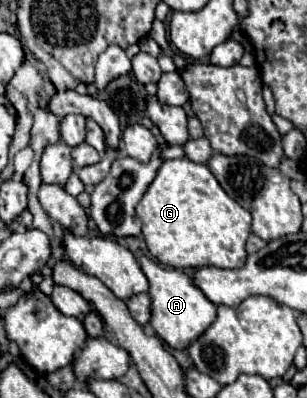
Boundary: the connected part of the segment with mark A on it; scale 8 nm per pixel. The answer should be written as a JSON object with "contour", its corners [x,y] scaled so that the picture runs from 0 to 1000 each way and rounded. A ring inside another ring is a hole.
{"contour":[[[463,646],[456,671],[489,706],[495,746],[495,822],[508,842],[560,877],[599,882],[625,857],[638,857],[704,802],[704,766],[671,751],[671,741],[625,711],[625,701],[586,676],[534,676],[521,661]]]}

